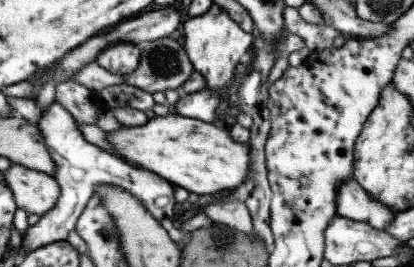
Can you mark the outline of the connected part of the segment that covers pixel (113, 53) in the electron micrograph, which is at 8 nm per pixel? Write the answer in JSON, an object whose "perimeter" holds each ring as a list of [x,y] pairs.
{"perimeter":[[[116,42],[110,44],[97,55],[95,63],[114,75],[128,75],[138,68],[141,52],[137,44],[132,42]]]}

